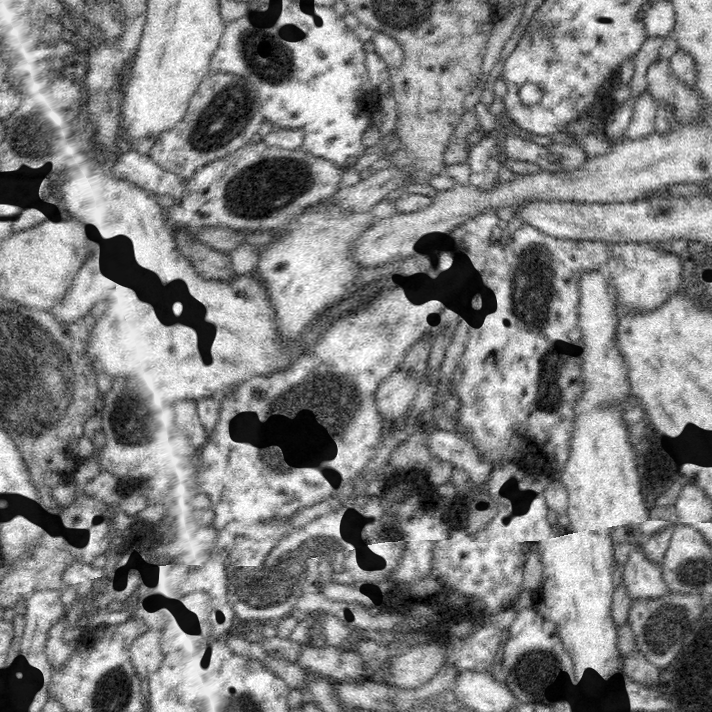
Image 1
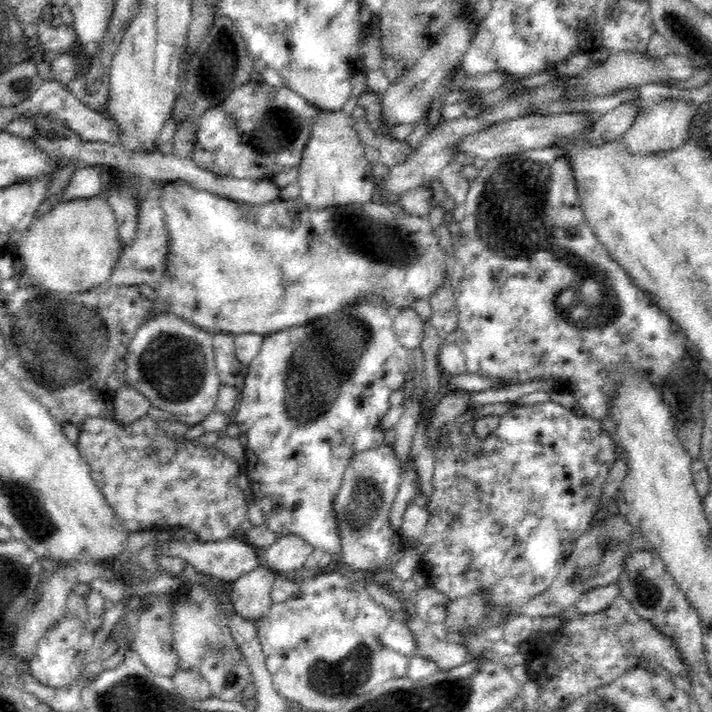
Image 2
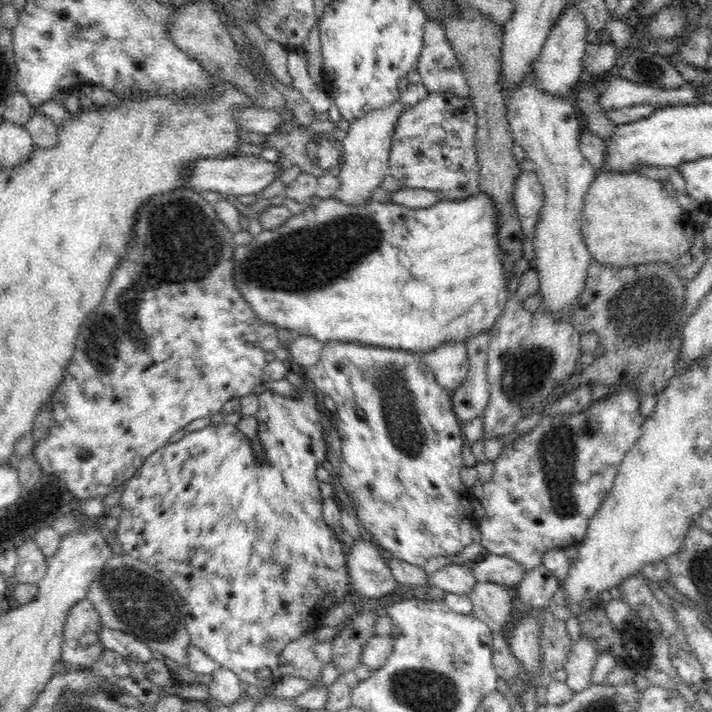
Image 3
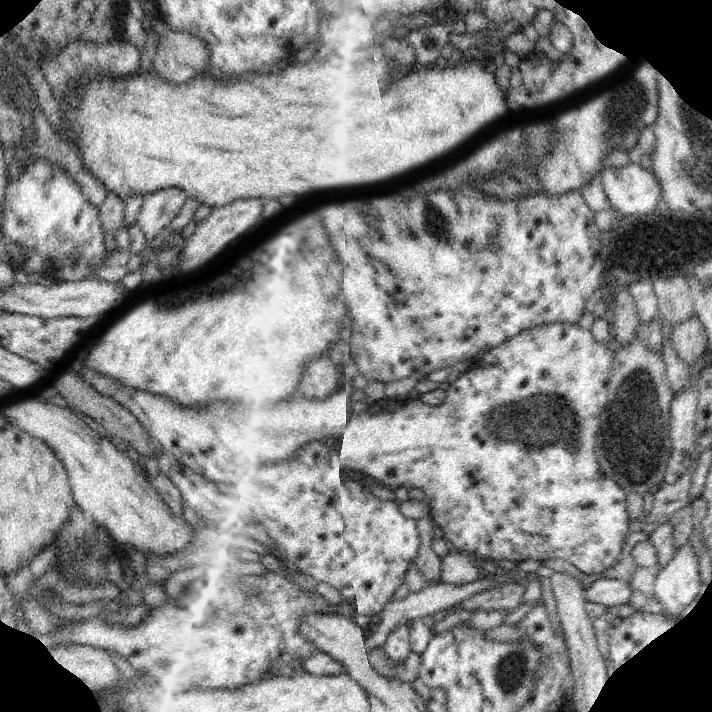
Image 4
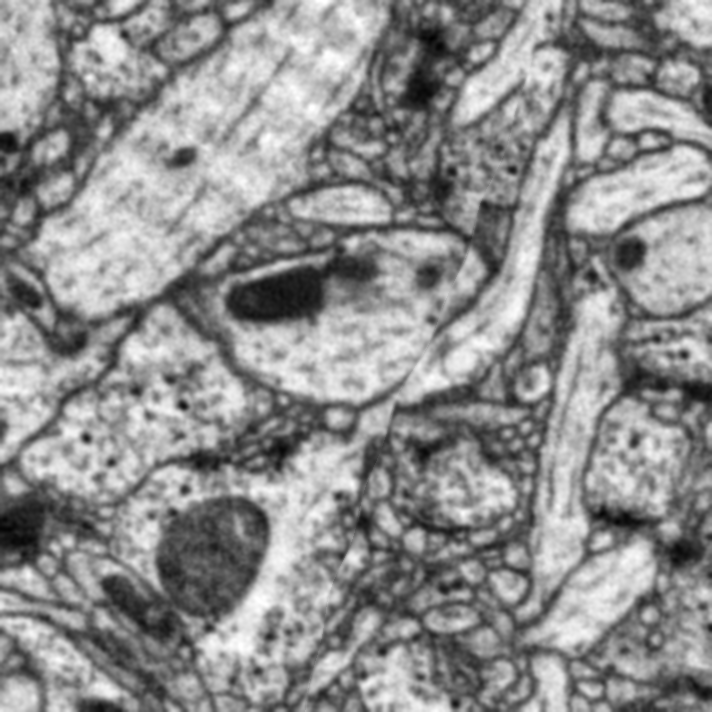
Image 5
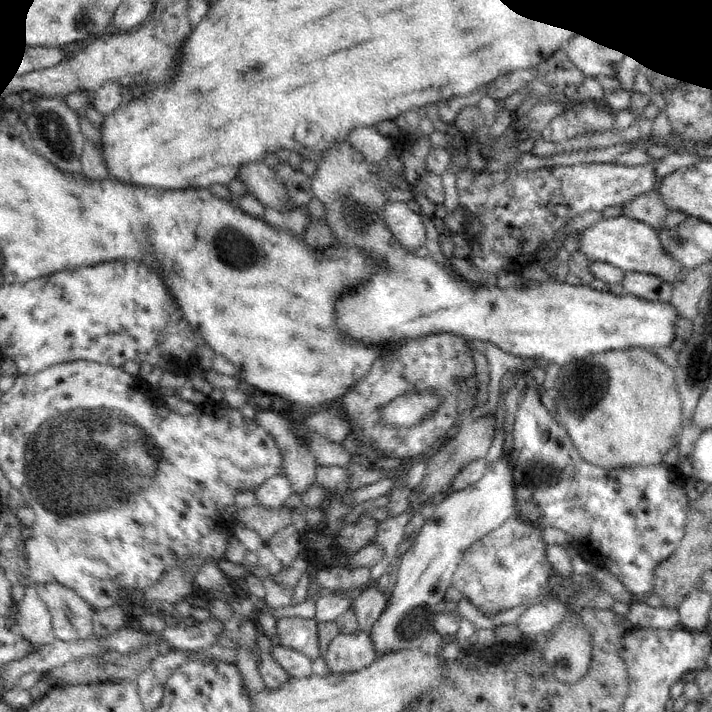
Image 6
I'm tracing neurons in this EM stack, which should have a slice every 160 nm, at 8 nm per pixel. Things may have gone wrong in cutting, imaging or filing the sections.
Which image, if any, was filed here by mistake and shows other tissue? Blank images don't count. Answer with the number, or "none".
none

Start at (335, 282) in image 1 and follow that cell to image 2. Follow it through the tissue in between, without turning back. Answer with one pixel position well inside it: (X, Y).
(333, 172)

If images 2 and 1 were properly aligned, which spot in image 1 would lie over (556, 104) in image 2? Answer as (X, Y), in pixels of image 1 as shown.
(570, 192)

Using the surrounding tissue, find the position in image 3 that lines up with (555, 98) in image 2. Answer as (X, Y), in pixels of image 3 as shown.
(128, 132)

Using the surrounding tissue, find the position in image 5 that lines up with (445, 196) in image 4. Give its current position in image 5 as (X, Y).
(106, 340)

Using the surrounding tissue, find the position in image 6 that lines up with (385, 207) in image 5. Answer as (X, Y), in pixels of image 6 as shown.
(403, 230)

